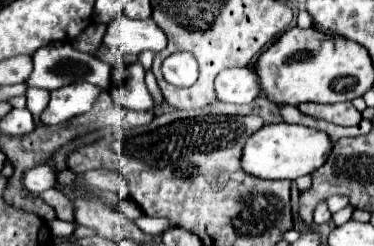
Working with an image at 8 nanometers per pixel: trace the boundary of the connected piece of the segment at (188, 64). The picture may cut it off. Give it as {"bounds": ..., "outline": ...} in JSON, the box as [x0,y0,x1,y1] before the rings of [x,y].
{"bounds":[162,52,199,87],"outline":[[[180,52],[174,56],[168,56],[168,60],[162,64],[164,78],[177,87],[190,87],[198,78],[199,69],[195,58],[188,52]]]}

